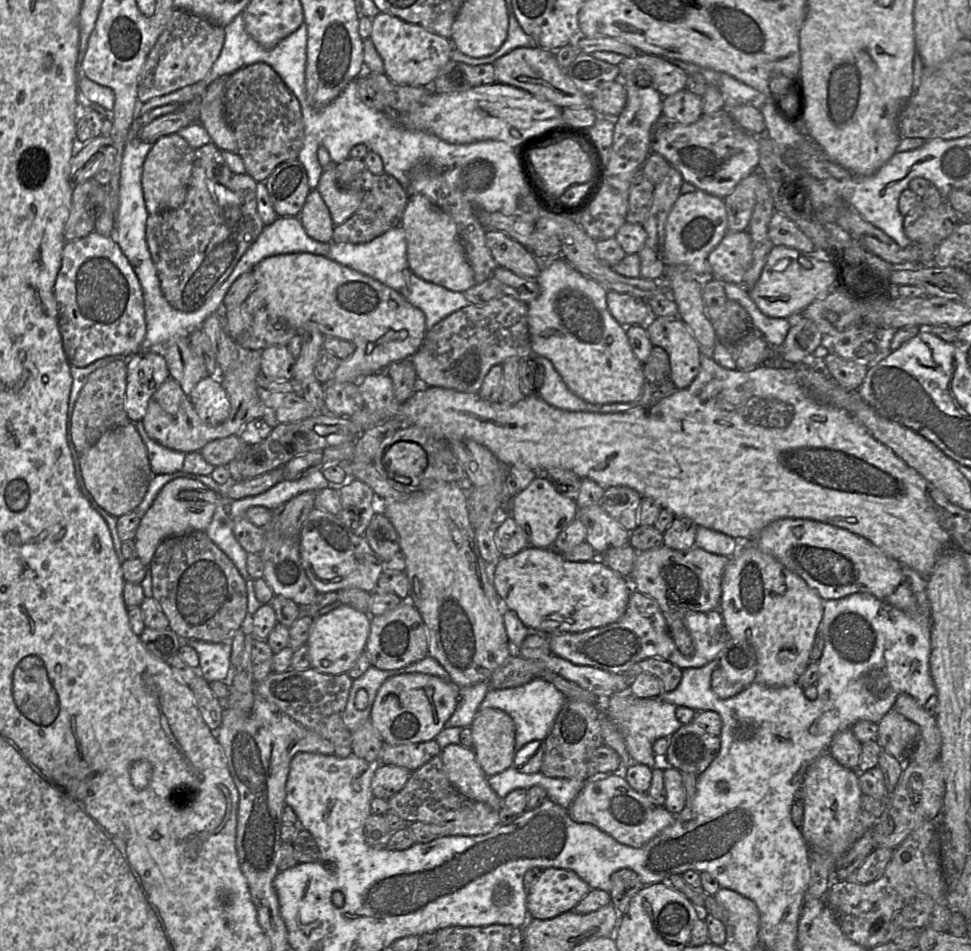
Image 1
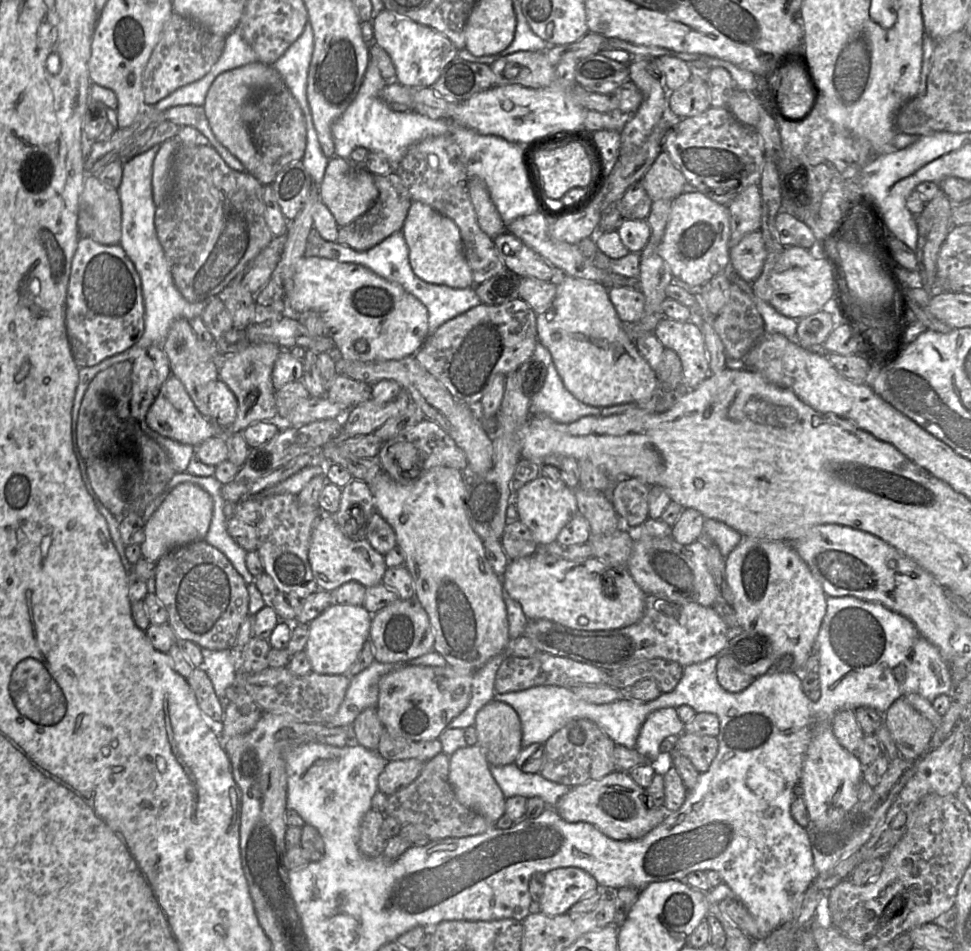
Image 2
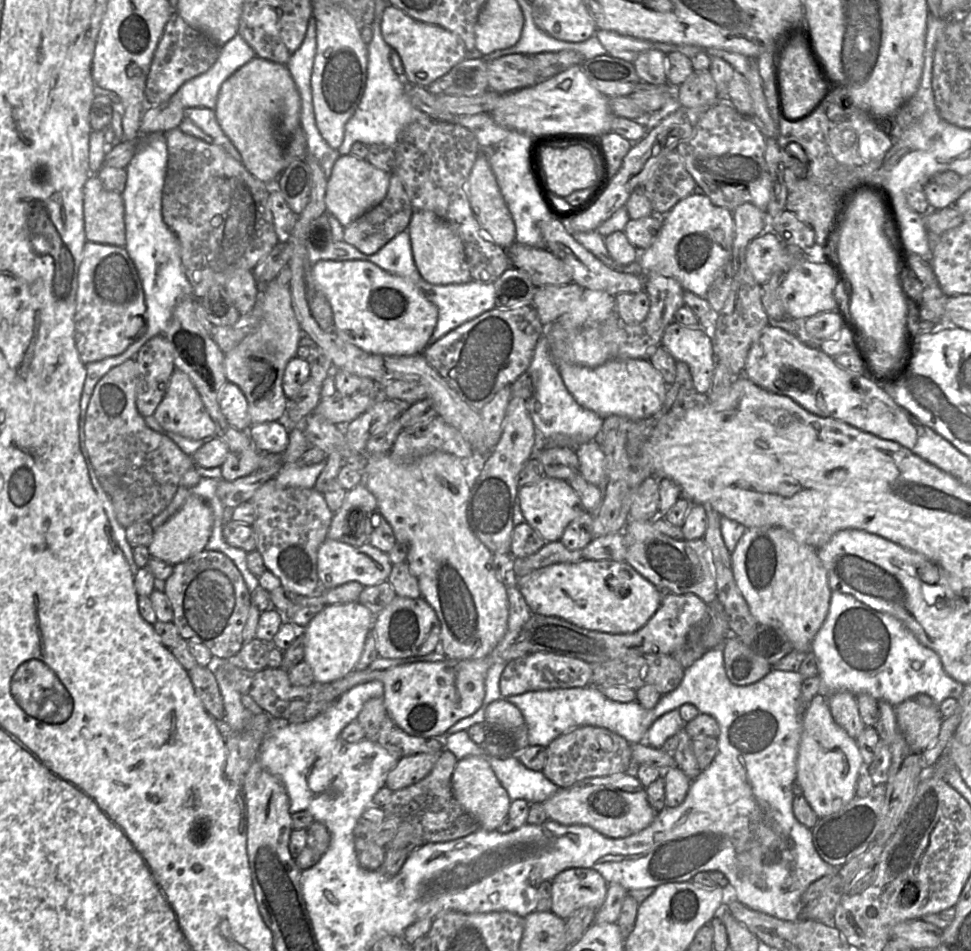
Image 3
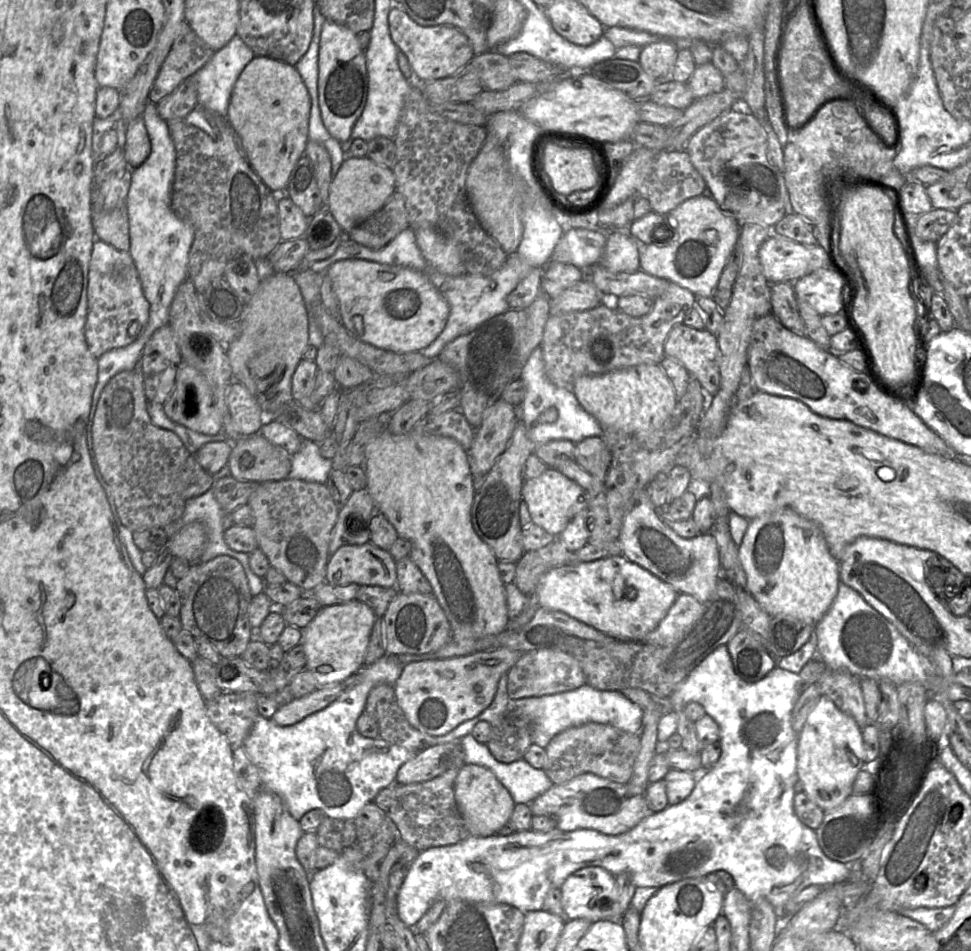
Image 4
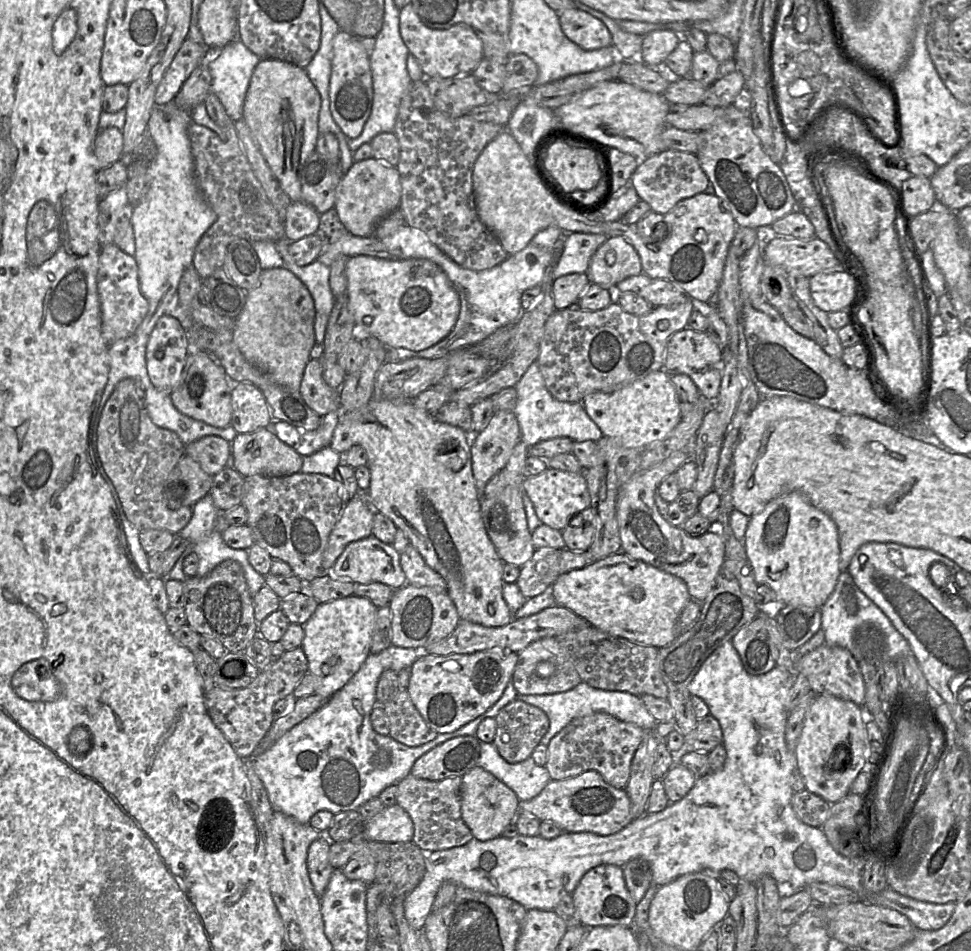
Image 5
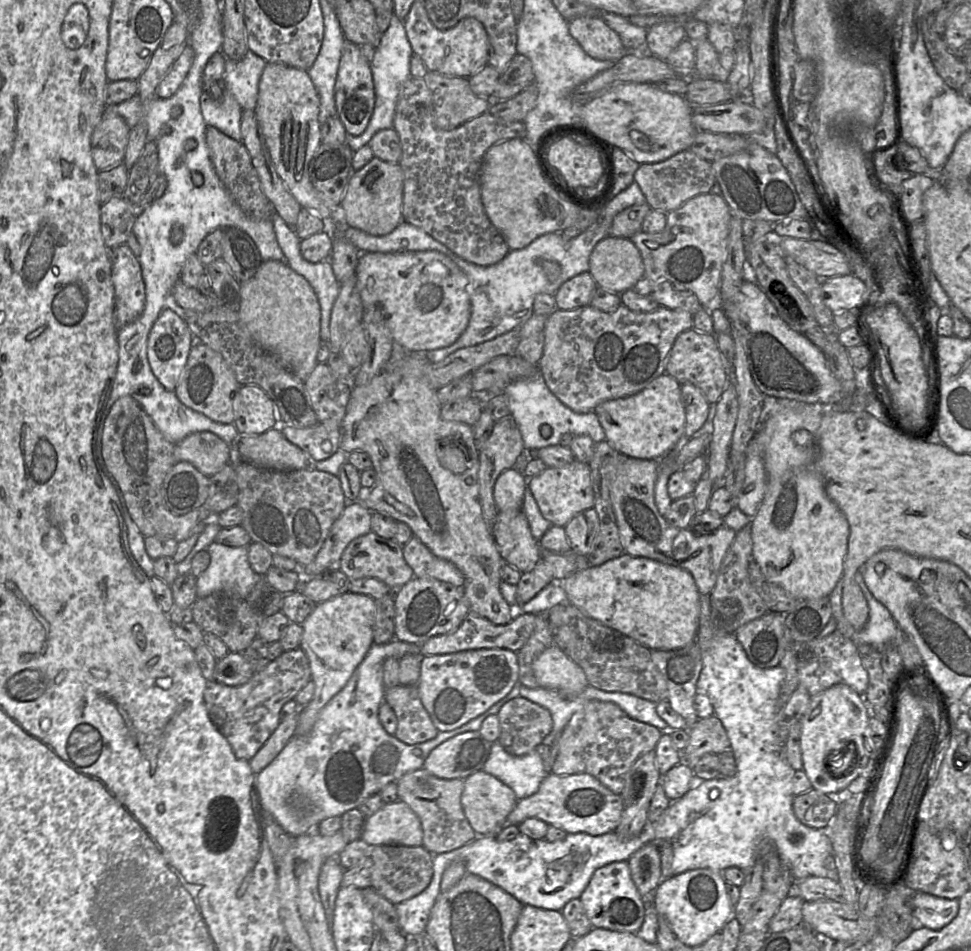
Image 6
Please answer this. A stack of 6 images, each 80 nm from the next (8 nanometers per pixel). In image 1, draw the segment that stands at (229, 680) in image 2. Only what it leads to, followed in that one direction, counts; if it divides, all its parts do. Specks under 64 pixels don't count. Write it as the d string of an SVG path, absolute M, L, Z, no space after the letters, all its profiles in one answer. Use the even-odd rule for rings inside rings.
M182 639L182 645L194 648L199 656L198 674L207 682L224 681L230 669L231 642L208 643Z

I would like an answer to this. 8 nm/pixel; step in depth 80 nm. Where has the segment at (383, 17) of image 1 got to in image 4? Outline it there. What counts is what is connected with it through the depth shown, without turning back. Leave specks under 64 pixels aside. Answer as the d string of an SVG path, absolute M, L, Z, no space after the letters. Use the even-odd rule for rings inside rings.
M393 5L388 16L393 42L406 55L416 76L424 84L454 75L475 57L467 36L452 26L422 26L401 7Z

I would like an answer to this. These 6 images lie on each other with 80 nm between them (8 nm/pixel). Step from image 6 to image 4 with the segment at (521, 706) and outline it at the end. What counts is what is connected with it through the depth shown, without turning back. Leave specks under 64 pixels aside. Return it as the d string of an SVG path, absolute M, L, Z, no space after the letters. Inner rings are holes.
M522 710L506 711L489 724L491 732L486 746L495 759L502 763L522 759L532 745L532 723Z

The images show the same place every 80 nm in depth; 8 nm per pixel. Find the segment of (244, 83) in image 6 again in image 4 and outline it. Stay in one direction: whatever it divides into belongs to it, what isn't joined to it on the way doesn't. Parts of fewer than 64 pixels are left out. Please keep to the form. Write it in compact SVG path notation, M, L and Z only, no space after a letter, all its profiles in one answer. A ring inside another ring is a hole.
M235 35L193 77L197 85L198 107L226 118L231 93L236 80L245 66L255 57L254 52Z

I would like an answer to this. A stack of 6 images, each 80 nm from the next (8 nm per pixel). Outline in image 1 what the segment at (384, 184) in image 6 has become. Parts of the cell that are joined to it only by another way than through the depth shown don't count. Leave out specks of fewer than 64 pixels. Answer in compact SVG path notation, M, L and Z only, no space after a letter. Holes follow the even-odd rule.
M338 164L329 165L324 168L319 180L317 190L327 206L332 222L335 226L343 224L358 209L361 195L354 191L343 191L336 183L335 167Z

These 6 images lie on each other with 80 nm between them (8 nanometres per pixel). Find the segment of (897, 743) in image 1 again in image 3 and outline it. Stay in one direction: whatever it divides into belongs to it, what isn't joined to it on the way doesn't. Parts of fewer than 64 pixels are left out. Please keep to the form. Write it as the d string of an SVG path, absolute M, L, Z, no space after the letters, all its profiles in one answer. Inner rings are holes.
M908 699L895 707L898 729L912 751L927 749L937 738L942 715L936 707L925 707Z

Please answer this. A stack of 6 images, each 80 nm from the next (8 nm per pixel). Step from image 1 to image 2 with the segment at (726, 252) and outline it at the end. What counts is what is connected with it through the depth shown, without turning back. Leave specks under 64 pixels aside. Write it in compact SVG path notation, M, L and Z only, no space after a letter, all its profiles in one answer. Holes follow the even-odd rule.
M751 232L730 248L730 267L741 279L751 284L761 274L766 256L761 232Z

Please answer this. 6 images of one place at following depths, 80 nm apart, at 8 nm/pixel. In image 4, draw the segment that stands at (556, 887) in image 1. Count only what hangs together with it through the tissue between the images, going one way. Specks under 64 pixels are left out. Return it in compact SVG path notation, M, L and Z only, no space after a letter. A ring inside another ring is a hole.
M585 867L569 875L560 887L561 903L568 919L583 918L591 923L622 918L616 877L601 867Z

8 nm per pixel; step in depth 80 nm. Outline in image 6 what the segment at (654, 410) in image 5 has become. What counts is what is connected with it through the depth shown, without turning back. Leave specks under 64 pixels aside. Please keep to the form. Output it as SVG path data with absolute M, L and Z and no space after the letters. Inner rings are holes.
M664 373L640 392L602 402L594 409L606 440L619 453L645 460L660 460L678 447L685 438L685 409L681 384Z

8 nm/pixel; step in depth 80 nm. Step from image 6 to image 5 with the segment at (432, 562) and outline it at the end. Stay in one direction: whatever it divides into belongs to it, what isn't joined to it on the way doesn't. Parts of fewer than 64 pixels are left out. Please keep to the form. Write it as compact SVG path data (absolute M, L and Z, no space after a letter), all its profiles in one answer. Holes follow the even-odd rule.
M409 544L400 555L400 565L407 578L407 584L432 587L440 592L446 591L446 583L442 576L426 564L412 545Z

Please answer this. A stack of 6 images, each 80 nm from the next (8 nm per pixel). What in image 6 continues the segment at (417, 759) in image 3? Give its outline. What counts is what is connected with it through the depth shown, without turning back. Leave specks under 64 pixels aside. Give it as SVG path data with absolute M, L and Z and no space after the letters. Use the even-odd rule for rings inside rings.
M479 731L458 734L435 747L423 768L438 778L465 780L483 769L491 747Z

